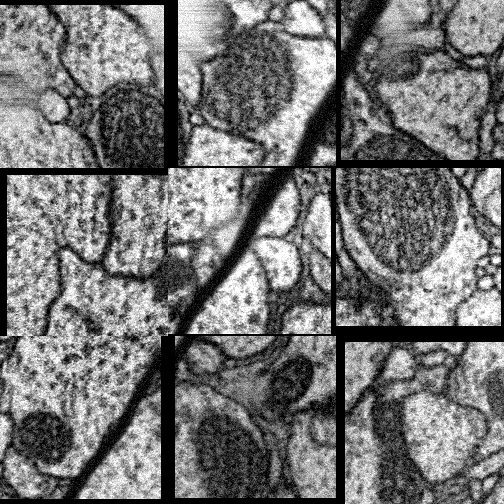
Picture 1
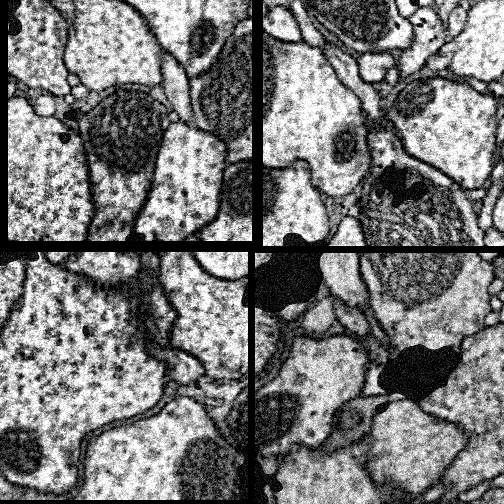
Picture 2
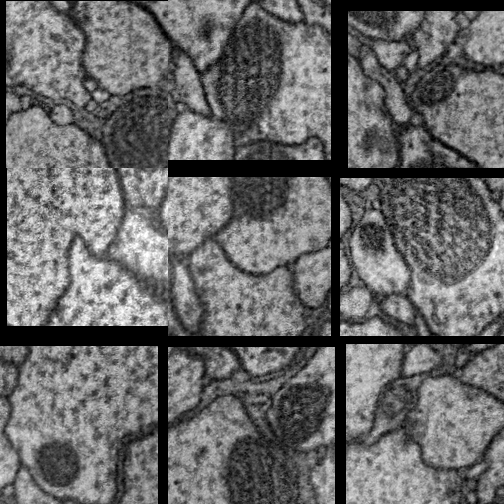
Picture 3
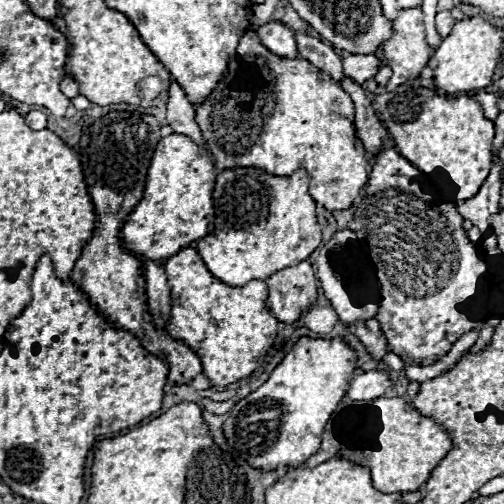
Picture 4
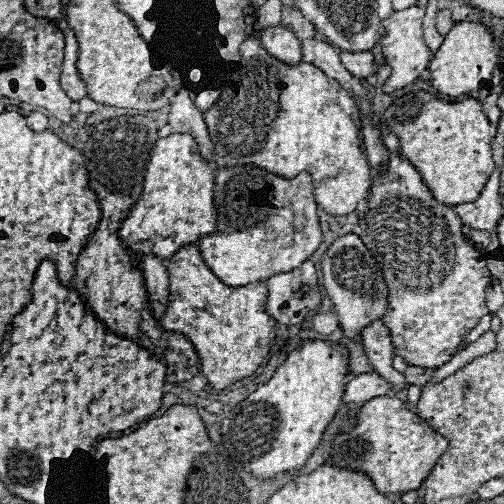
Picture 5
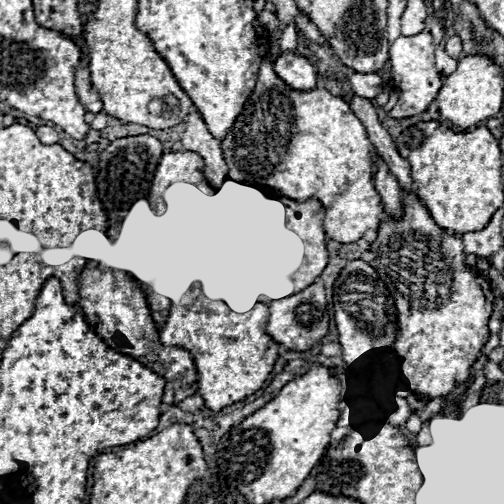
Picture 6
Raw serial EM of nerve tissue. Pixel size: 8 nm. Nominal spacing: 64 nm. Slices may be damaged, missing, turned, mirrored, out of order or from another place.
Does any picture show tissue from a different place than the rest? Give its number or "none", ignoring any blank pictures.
none

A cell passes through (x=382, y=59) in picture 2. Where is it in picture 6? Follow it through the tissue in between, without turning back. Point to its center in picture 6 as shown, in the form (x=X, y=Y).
(x=367, y=85)

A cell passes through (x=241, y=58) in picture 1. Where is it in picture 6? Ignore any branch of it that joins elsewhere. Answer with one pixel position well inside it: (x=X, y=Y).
(x=309, y=145)

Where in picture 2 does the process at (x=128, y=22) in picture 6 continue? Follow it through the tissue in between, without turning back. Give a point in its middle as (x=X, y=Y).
(x=108, y=43)

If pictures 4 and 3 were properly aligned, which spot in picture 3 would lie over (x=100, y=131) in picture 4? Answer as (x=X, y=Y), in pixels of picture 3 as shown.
(x=126, y=122)

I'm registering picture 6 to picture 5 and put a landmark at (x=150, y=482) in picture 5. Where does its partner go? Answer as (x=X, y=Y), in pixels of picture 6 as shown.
(x=146, y=499)

